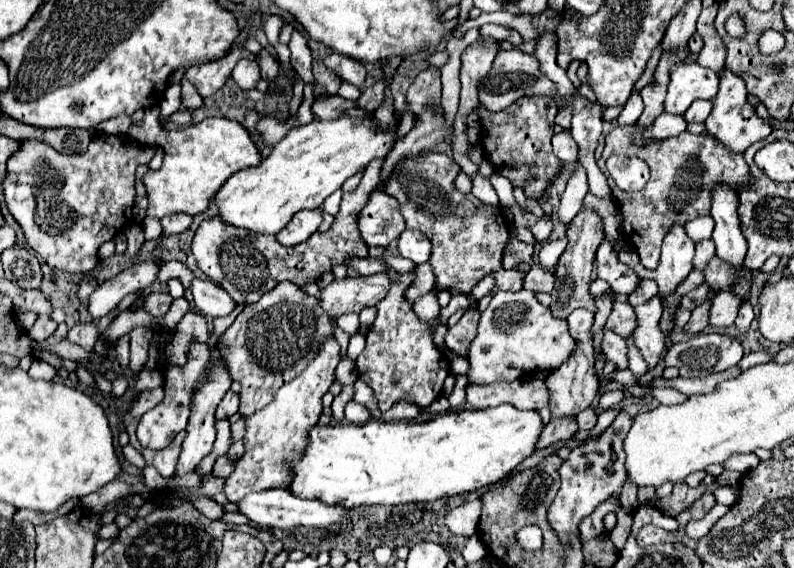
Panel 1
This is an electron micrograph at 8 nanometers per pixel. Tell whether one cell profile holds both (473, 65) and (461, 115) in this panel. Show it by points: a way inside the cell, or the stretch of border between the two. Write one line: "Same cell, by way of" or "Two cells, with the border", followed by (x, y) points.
Same cell, by way of (472, 83)

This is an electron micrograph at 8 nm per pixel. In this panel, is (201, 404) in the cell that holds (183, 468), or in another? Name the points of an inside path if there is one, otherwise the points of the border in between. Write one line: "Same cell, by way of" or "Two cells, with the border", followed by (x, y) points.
Same cell, by way of (195, 437)

